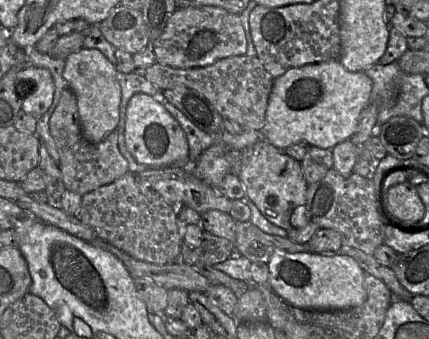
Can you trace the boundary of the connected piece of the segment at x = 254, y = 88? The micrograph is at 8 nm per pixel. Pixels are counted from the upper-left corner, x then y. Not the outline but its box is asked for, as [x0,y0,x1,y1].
[144,55,274,132]

